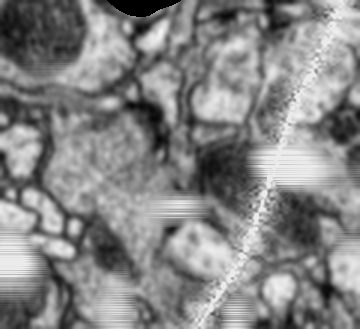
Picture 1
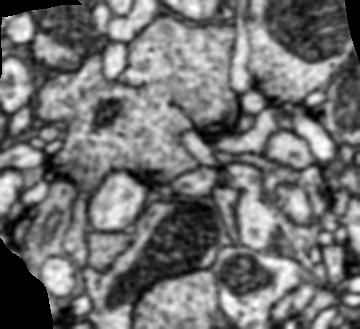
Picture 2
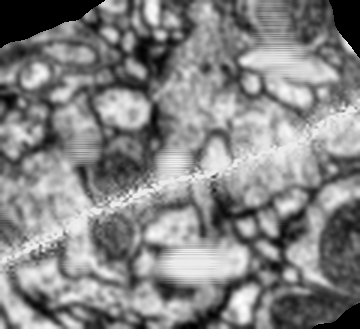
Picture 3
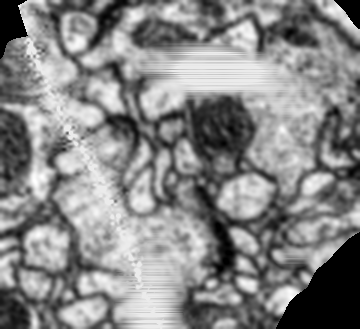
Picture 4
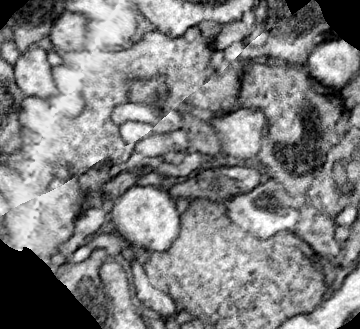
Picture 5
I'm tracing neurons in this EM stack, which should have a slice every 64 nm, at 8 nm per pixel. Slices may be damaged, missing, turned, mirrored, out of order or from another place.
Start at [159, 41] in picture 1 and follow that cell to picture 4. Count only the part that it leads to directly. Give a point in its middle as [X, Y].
[79, 29]

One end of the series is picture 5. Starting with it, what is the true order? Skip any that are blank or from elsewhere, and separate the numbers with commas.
5, 4, 3, 2, 1

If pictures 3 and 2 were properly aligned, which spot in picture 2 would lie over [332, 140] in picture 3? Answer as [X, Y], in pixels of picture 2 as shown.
[202, 8]

